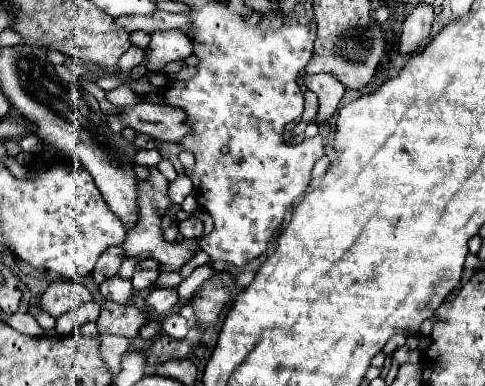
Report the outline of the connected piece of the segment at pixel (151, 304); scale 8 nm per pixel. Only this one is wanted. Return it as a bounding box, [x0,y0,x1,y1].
[146,288,178,314]

